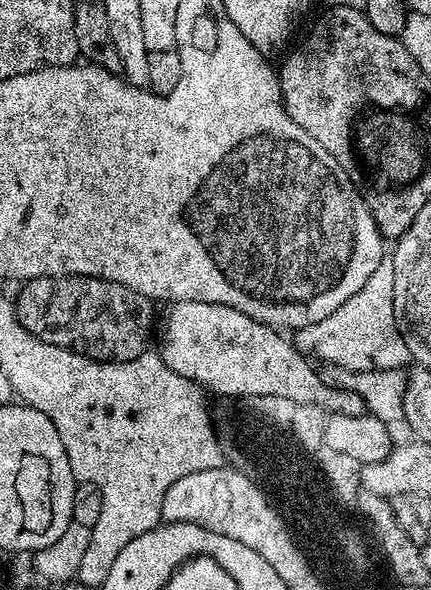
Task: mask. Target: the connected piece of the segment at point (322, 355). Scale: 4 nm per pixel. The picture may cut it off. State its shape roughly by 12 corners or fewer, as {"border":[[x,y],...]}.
{"border":[[391,262],[337,313],[298,328],[302,355],[352,373],[406,368]]}

